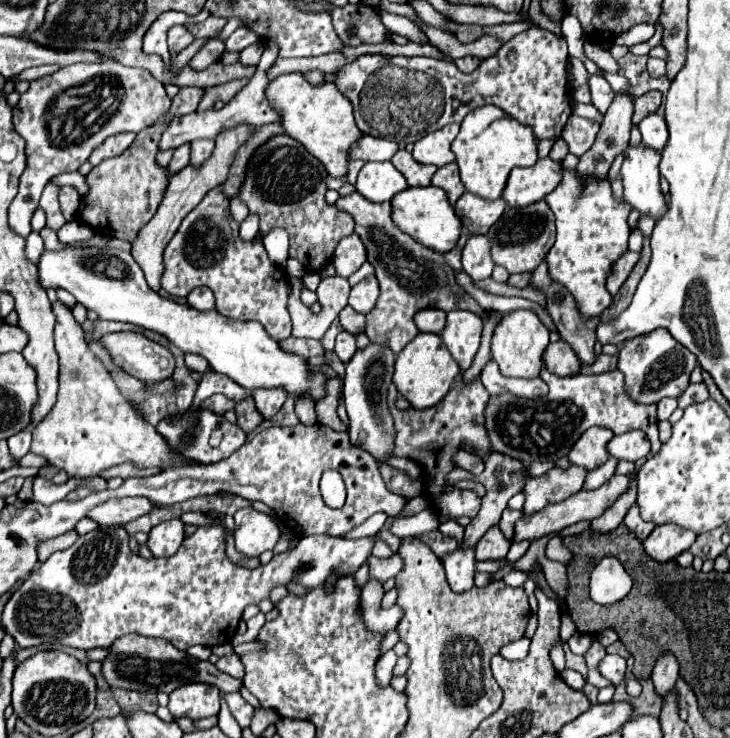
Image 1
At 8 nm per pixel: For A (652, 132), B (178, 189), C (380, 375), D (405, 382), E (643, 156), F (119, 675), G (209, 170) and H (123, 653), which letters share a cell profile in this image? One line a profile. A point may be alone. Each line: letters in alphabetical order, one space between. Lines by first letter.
A
B G
C
D
E
F H

